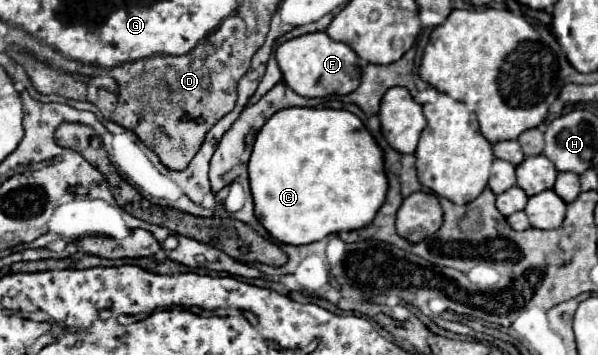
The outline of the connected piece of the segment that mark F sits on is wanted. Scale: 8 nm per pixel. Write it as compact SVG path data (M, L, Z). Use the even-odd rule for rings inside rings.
M309 33L281 43L275 51L285 83L303 97L347 95L359 87L357 55L345 43L329 39L327 33Z

